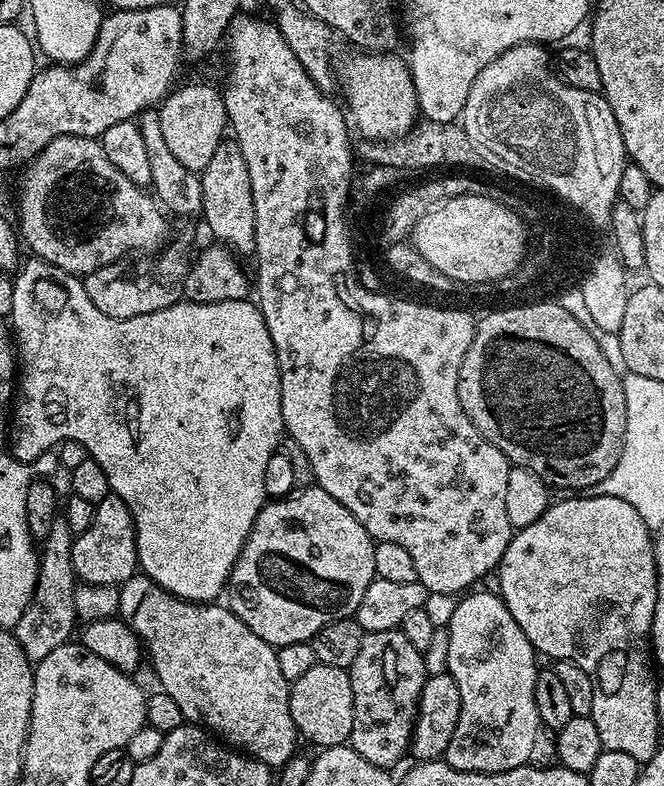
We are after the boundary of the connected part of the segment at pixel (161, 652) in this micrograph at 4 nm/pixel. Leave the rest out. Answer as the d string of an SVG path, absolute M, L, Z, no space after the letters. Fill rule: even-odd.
M146 575L130 577L126 583L119 585L118 591L119 619L124 620L139 636L143 651L147 658L149 656L152 659L152 668L160 683L157 685L166 694L170 694L174 702L178 702L178 710L182 710L185 721L211 730L233 749L262 761L273 770L283 768L291 756L297 755L298 733L294 718L290 718L288 701L290 681L282 678L273 645L258 638L258 634L254 634L254 630L250 630L250 626L246 626L246 622L242 622L223 603L195 604L193 600L183 600L160 588Z

